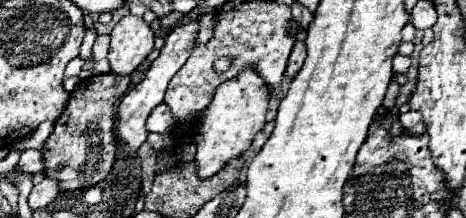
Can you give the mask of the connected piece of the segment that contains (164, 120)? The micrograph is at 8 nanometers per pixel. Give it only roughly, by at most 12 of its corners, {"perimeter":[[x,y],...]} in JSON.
{"perimeter":[[167,103],[149,115],[151,133],[171,133],[175,117]]}

